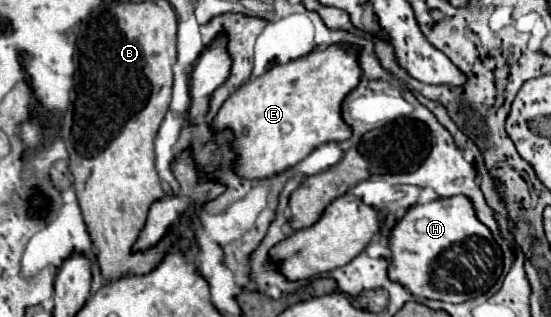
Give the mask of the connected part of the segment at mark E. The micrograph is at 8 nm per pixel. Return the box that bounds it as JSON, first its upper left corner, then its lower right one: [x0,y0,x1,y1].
[215,44,363,178]

